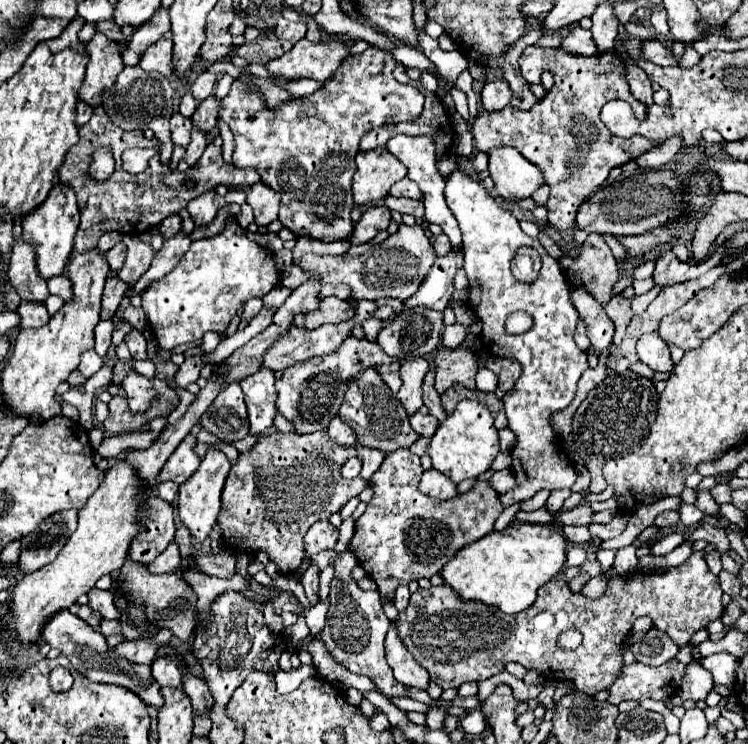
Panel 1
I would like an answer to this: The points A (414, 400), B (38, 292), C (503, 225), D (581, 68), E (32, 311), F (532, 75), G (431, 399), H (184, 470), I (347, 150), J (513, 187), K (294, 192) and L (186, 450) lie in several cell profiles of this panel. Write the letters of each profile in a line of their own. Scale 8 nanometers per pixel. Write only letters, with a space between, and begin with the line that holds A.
A
B
C
D F
E
G
H L
I K
J

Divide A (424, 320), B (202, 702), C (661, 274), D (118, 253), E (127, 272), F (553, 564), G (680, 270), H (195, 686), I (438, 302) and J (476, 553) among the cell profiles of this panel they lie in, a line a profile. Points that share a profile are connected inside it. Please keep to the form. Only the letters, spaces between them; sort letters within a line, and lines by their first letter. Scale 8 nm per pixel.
A
B H
C G
D
E
F J
I

